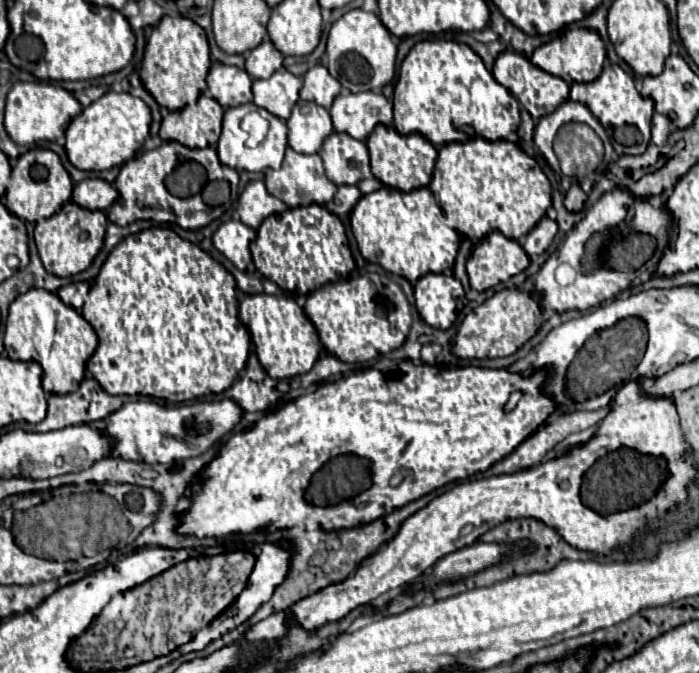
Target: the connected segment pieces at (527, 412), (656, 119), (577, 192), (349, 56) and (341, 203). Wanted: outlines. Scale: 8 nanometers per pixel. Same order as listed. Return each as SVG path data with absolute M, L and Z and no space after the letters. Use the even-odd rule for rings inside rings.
M401 361L387 371L367 369L363 373L319 385L315 391L285 403L273 413L267 413L253 429L231 435L221 453L205 467L203 493L193 493L191 505L183 511L183 521L177 531L195 537L223 537L237 531L251 533L291 527L313 529L315 525L321 529L345 529L349 525L361 525L361 521L383 517L385 513L391 513L393 509L407 505L409 501L415 501L451 481L487 471L493 463L507 457L555 411L553 397L543 393L547 377L547 369L537 369L531 377L523 377L521 373L511 373L507 369L445 367L427 363L415 365L411 361ZM517 389L525 393L523 399L513 411L505 411L509 395ZM345 453L365 457L371 463L371 481L375 485L337 505L313 505L305 497L311 481L309 477L313 477L313 473L317 473L329 459ZM403 469L411 469L411 475L393 487L391 477L395 477L395 471Z
M655 113L651 123L651 141L655 145L665 145L667 137L669 137L669 119L663 117L661 113Z
M573 183L571 185L571 189L567 191L567 195L565 195L565 207L567 207L567 211L573 211L573 213L579 213L581 209L583 209L583 189L581 189L581 185L579 183Z
M351 9L339 17L327 37L327 69L351 93L379 91L387 85L395 77L395 55L397 47L391 41L391 33L375 13L363 9Z
M341 185L337 189L335 197L325 207L331 213L335 213L335 215L341 217L341 215L347 215L355 207L355 203L359 201L359 197L361 197L361 191L355 185Z

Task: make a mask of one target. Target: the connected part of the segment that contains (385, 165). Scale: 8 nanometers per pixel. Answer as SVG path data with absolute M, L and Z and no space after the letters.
M377 125L367 139L367 147L371 153L371 171L373 175L389 187L399 191L413 191L417 187L427 187L431 181L431 173L437 159L437 149L421 135L401 135L393 127Z

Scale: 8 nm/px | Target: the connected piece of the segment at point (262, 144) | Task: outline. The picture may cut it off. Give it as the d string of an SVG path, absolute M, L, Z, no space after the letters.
M253 103L225 109L223 131L221 131L221 137L216 145L219 159L223 165L233 167L237 171L279 169L283 155L285 155L285 149L287 149L287 125L285 125L285 121L281 121L279 117L271 115Z

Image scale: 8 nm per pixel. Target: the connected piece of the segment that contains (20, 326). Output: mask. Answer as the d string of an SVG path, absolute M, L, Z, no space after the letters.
M29 289L29 293L17 297L9 307L5 351L13 361L37 361L43 367L45 393L65 395L77 391L85 375L85 365L95 353L95 347L97 335L93 327L73 307L67 307L55 293L47 293L45 289Z

